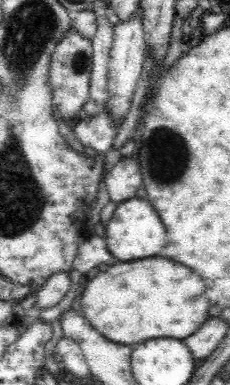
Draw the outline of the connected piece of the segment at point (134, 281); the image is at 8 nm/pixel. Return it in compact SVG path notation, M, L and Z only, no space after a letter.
M157 256L102 267L81 289L82 316L106 340L131 345L148 339L185 339L209 319L203 281L189 267Z

